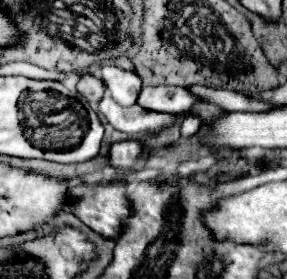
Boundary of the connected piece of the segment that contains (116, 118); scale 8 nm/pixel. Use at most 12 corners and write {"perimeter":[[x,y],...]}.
{"perimeter":[[104,96],[98,110],[120,132],[162,132],[172,114],[120,106]]}

